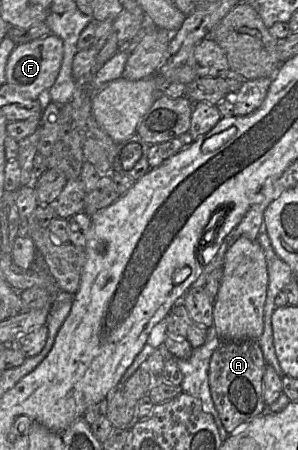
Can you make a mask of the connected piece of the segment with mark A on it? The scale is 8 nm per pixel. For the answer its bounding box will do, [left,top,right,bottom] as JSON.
[209,341,266,434]

